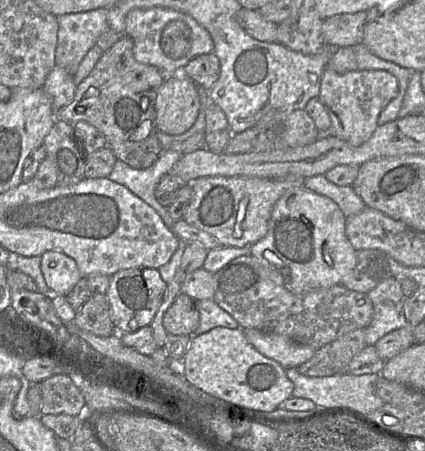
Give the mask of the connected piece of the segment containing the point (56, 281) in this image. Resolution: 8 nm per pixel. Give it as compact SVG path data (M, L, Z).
M57 250L41 255L41 272L53 295L66 296L83 277L74 259Z

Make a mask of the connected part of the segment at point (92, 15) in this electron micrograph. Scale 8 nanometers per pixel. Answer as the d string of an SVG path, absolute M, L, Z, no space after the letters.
M107 8L63 14L57 22L55 65L74 75L88 50L109 28Z

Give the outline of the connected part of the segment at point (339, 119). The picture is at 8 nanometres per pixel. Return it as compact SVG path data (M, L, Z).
M325 68L320 82L318 99L331 119L331 135L352 146L366 142L378 127L381 111L398 94L398 81L384 70L354 70L339 74Z

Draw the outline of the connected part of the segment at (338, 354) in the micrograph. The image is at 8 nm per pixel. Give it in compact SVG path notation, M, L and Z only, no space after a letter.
M365 329L351 331L316 350L312 358L297 370L309 377L347 374L351 360L366 346Z

